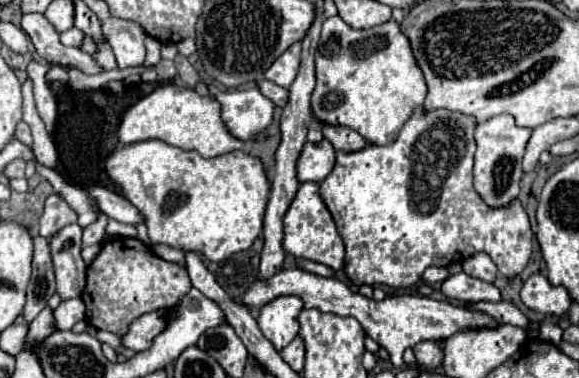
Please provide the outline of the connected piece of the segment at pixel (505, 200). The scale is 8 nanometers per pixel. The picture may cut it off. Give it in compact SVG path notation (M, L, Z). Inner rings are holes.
M505 114L495 116L475 128L477 152L473 166L473 186L489 208L505 208L519 196L519 182L523 176L521 158L529 140L529 132L529 128L517 128L515 120Z

